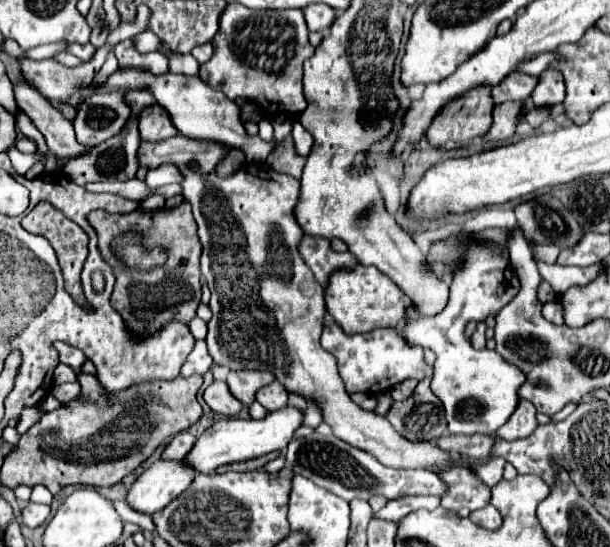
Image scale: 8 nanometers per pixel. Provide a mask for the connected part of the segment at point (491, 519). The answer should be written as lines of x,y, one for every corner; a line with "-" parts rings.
486,506
486,508
480,508
480,510
474,510
470,514
470,520
482,528
488,528
488,530
498,530
502,526
502,516
500,512
494,508
494,506

